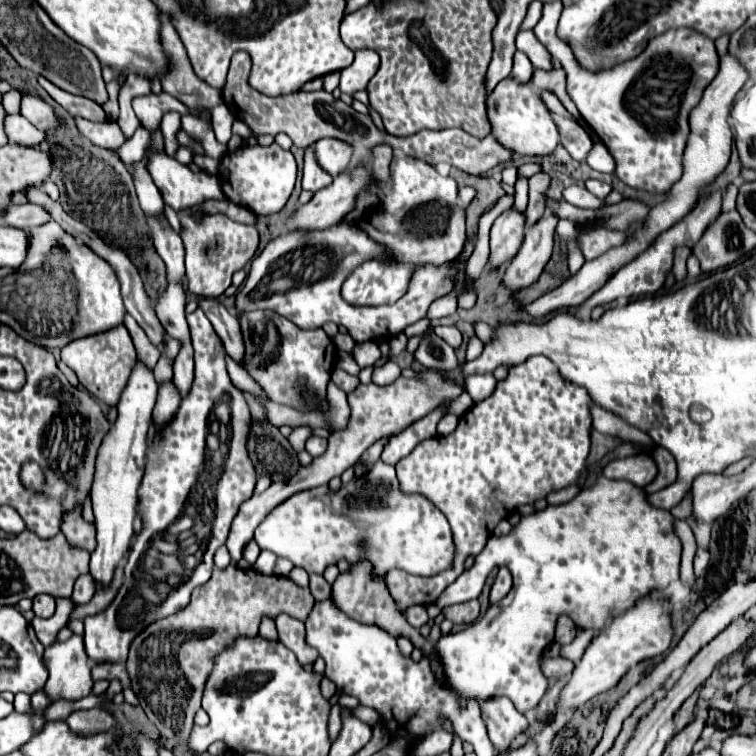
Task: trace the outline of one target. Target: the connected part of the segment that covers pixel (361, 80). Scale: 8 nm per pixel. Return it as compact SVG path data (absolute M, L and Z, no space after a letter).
M356 50L354 62L342 70L340 90L346 94L366 90L370 78L378 72L378 64L380 64L380 58L374 50Z

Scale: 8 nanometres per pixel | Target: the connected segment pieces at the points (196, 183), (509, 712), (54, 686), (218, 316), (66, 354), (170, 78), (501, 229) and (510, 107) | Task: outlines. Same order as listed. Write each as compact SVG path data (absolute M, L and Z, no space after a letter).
M150 150L146 154L150 158L148 172L156 188L160 190L164 202L178 214L206 200L224 198L216 176L206 176L204 172L194 174L188 166L182 166L166 154L150 154Z
M506 696L486 698L478 706L488 730L488 738L498 748L498 752L502 748L508 748L510 740L514 740L514 736L518 736L518 732L522 732L522 728L526 728L528 724L528 720L514 708L510 698Z
M74 634L66 642L56 642L50 648L46 648L42 662L48 670L44 694L50 702L76 702L92 694L94 680L90 676L88 656L78 634Z
M202 298L198 302L198 306L204 310L204 314L208 316L208 320L212 322L214 330L218 332L218 336L222 338L224 342L224 348L226 352L230 354L230 358L234 362L238 362L240 366L244 366L244 340L242 340L242 330L240 330L240 324L236 320L236 316L232 316L218 300L214 298Z
M118 324L108 332L92 334L66 344L62 348L62 362L76 372L80 384L94 398L98 398L106 406L116 406L118 394L122 394L122 388L126 386L126 380L130 376L130 368L136 364L136 350L134 350L130 334L126 332L126 326Z
M160 12L160 22L162 22L160 42L170 62L170 66L166 68L166 76L162 76L164 92L170 92L172 96L180 98L190 108L218 106L222 102L222 90L210 88L204 80L200 80L194 74L190 60L186 56L186 48L172 24L172 18Z
M514 206L502 212L490 230L490 268L500 268L506 260L514 258L520 250L526 234L524 212L518 212Z
M510 76L506 80L500 80L498 86L488 94L486 114L488 114L488 122L492 126L494 138L514 154L520 154L520 156L552 154L556 144L560 142L558 128L556 128L548 108L544 106L542 98L538 94L534 94L530 84L518 84Z

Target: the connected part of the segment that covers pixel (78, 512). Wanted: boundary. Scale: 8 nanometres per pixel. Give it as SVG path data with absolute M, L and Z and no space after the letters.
M78 504L70 510L68 508L64 510L60 532L66 536L68 544L72 544L74 548L94 552L94 548L96 548L96 526L82 518L82 508L78 508Z

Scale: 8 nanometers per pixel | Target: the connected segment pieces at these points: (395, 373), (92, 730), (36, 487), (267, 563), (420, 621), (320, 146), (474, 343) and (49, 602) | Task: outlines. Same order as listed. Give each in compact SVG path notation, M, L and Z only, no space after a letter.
M388 360L386 364L382 364L382 366L374 368L372 382L374 382L374 384L380 384L380 386L384 386L384 384L392 384L392 382L394 382L398 376L400 376L400 366L398 366L396 362Z
M92 708L92 710L76 710L76 712L72 712L68 716L68 722L70 722L70 728L74 732L86 734L86 736L92 736L92 734L98 734L98 732L106 732L112 726L118 728L116 720L108 712L102 712L98 708Z
M24 462L20 470L20 480L26 488L32 488L34 492L42 492L46 488L46 478L42 468L36 462Z
M262 550L256 564L254 564L254 570L262 572L262 574L272 574L274 564L276 564L276 556L272 552L268 552L268 550Z
M415 605L408 608L405 613L398 607L399 611L406 618L408 623L413 627L419 629L429 621L427 608L424 605Z
M322 138L316 142L316 156L318 162L322 164L322 168L326 168L326 172L330 172L332 176L344 172L350 162L352 162L352 152L354 148L342 140L336 138Z
M472 336L472 338L468 340L468 352L466 352L466 360L474 360L474 358L478 358L478 356L480 356L480 352L482 352L482 348L484 348L482 340L480 340L478 336Z
M38 594L34 598L34 608L32 610L34 610L34 614L38 618L50 618L54 614L54 610L56 610L56 602L54 602L54 598L50 594Z

